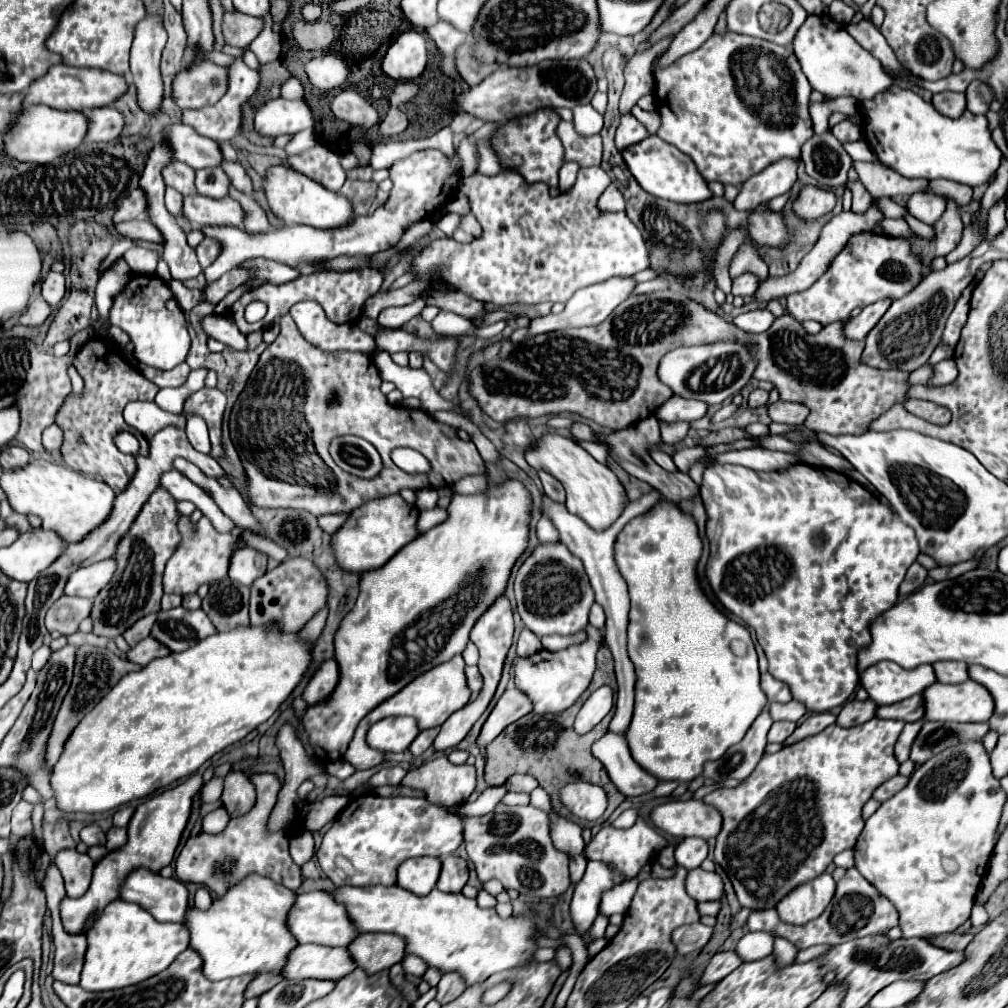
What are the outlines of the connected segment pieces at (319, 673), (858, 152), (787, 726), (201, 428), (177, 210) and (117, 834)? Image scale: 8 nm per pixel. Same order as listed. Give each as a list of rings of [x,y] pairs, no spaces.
[[[330,659],[322,661],[320,667],[312,673],[312,677],[304,689],[304,699],[308,701],[308,705],[322,701],[334,689],[336,681],[338,681],[336,661],[330,661]]]
[[[842,143],[842,147],[852,157],[852,161],[876,159],[876,153],[874,153],[874,149],[868,143]]]
[[[776,721],[776,723],[772,723],[772,727],[770,727],[768,741],[770,741],[770,743],[784,743],[784,739],[786,739],[788,735],[792,735],[794,729],[796,729],[796,723],[792,723],[792,721]]]
[[[186,415],[186,433],[196,451],[210,453],[212,445],[208,439],[208,429],[206,429],[206,423],[202,423],[202,419],[198,419],[198,415]]]
[[[166,187],[166,209],[178,219],[184,233],[192,231],[192,225],[190,225],[190,221],[186,219],[184,211],[182,211],[182,195],[178,195],[178,191],[174,191],[172,187]]]
[[[112,827],[106,835],[106,849],[108,851],[114,851],[118,847],[122,847],[126,843],[126,829],[118,829],[118,827]]]

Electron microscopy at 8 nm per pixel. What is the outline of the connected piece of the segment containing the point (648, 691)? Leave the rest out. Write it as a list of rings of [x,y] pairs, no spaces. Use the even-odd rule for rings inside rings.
[[[656,503],[652,507],[652,511],[648,511],[646,515],[638,517],[638,519],[632,519],[624,529],[622,529],[622,535],[618,537],[618,551],[616,551],[616,559],[618,559],[618,569],[622,573],[622,577],[626,579],[628,583],[628,591],[630,591],[630,623],[628,623],[628,657],[630,661],[634,663],[634,671],[636,671],[636,701],[634,701],[634,717],[632,717],[632,723],[630,723],[630,729],[626,733],[626,739],[628,739],[628,745],[630,745],[630,751],[632,751],[632,757],[634,761],[650,771],[650,775],[654,775],[656,779],[660,781],[692,781],[694,777],[698,777],[702,773],[702,765],[706,761],[716,761],[720,759],[728,747],[736,745],[738,741],[742,741],[742,737],[746,735],[748,727],[754,723],[754,719],[766,709],[768,705],[768,699],[764,695],[764,691],[760,689],[760,671],[758,671],[758,655],[756,655],[756,647],[752,643],[752,637],[750,637],[750,631],[728,619],[726,615],[722,615],[708,599],[706,595],[702,593],[698,581],[696,581],[696,563],[700,559],[700,553],[702,553],[702,541],[698,537],[698,529],[696,529],[696,523],[692,521],[692,517],[684,515],[678,505],[674,503]],[[732,639],[740,639],[748,651],[738,657],[732,653],[730,649],[730,643]]]

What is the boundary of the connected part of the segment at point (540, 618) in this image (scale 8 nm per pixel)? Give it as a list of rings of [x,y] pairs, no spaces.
[[[560,541],[540,543],[518,569],[514,581],[518,613],[524,625],[538,637],[544,635],[572,635],[588,627],[590,607],[594,605],[594,591],[590,579],[568,547]]]

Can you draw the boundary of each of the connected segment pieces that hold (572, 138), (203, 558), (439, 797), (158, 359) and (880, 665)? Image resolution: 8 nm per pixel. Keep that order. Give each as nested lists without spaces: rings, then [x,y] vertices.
[[[560,121],[556,129],[562,145],[564,145],[564,163],[574,161],[580,167],[596,167],[602,161],[602,141],[600,135],[580,137],[574,131],[572,121]]]
[[[182,515],[182,519],[178,521],[178,527],[182,531],[182,543],[180,543],[178,551],[166,563],[164,593],[176,593],[176,595],[182,595],[182,597],[194,595],[200,585],[224,579],[228,575],[234,551],[246,547],[246,541],[240,535],[218,533],[208,517],[202,517],[198,521],[198,525],[192,525],[190,519]]]
[[[446,757],[420,765],[406,779],[416,779],[416,787],[426,791],[428,801],[436,805],[462,805],[476,789],[474,765],[454,765]]]
[[[156,275],[132,277],[126,289],[116,297],[110,311],[110,321],[130,335],[130,341],[134,343],[134,357],[144,365],[156,369],[172,369],[184,363],[188,357],[190,335],[184,311],[174,301],[168,285]]]
[[[878,661],[860,677],[862,687],[868,691],[870,699],[876,701],[876,705],[892,705],[904,701],[916,693],[922,693],[936,681],[938,679],[932,665],[904,669],[894,661]]]

